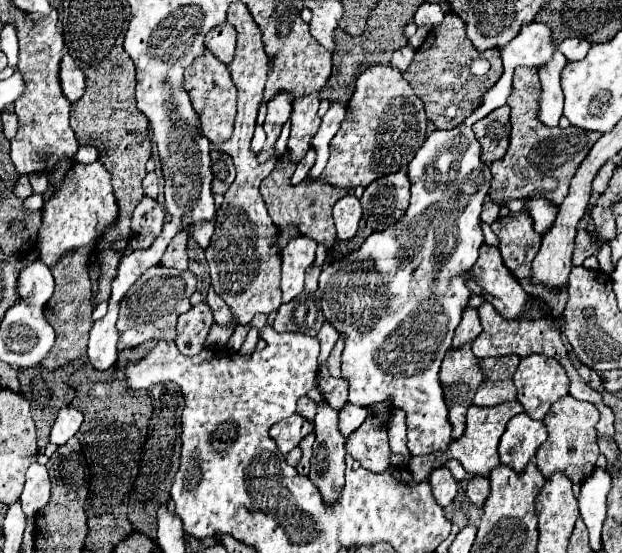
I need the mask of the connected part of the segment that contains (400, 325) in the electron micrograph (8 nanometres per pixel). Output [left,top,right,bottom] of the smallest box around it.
[305,25,567,455]

